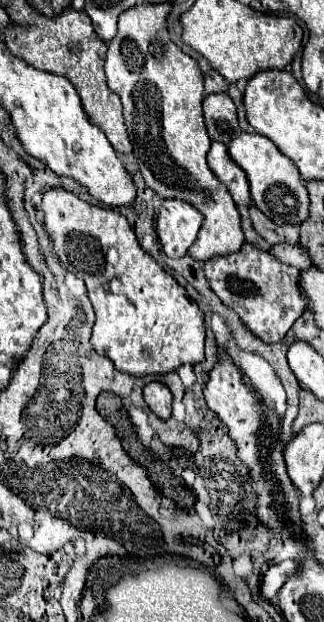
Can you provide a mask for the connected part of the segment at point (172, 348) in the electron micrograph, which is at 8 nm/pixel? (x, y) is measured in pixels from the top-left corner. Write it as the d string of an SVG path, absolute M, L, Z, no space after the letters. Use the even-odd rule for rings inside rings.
M49 188L37 208L45 212L45 226L53 236L61 264L87 286L97 316L91 336L97 354L111 358L117 370L133 376L167 374L181 364L199 364L205 360L201 308L191 302L187 290L141 248L121 212L87 204L63 188ZM111 246L117 252L115 264L107 262L107 250Z

